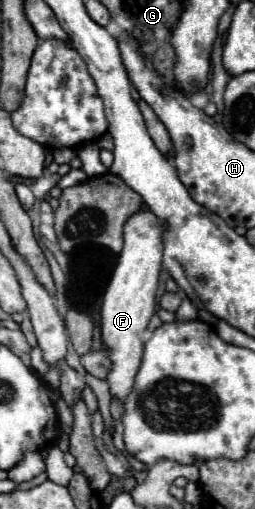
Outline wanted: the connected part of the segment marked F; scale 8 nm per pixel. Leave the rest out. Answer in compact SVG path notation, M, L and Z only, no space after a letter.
M143 204L123 226L123 250L115 264L113 276L107 284L103 306L101 306L101 338L105 348L109 350L109 358L113 368L107 376L111 396L125 400L127 394L133 390L135 374L141 366L143 356L143 340L141 334L145 332L151 316L155 314L155 294L159 286L159 272L161 272L161 256L163 256L163 232L167 226Z

